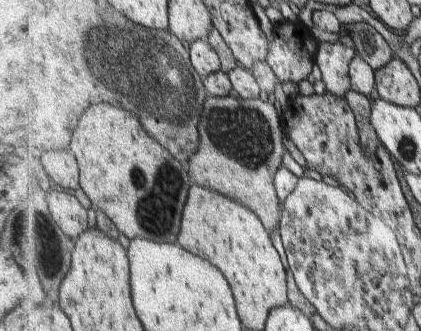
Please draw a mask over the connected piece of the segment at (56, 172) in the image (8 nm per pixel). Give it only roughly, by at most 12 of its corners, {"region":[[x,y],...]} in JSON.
{"region":[[51,151],[42,163],[54,186],[81,188],[73,153]]}

